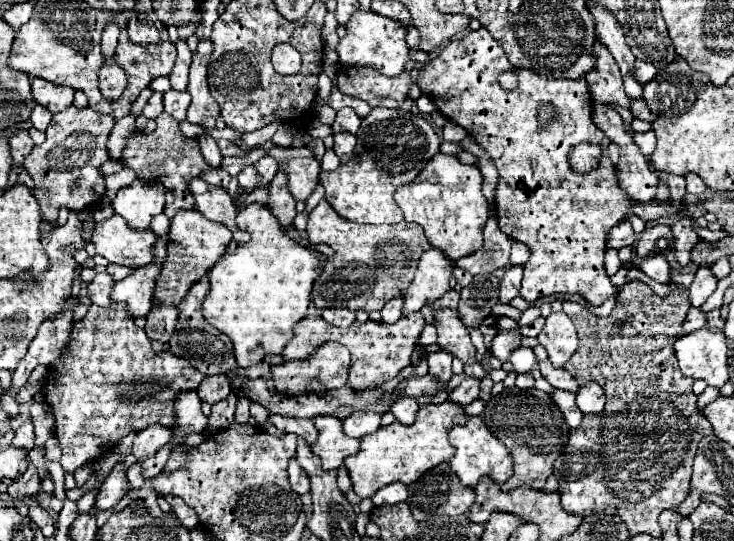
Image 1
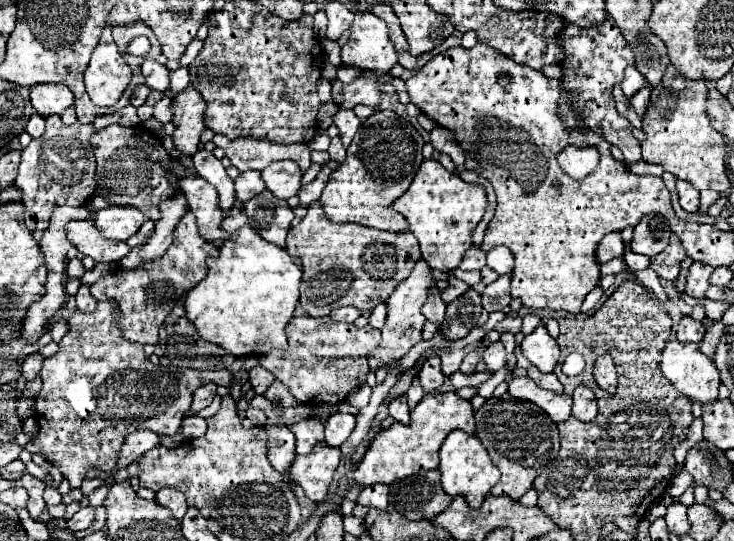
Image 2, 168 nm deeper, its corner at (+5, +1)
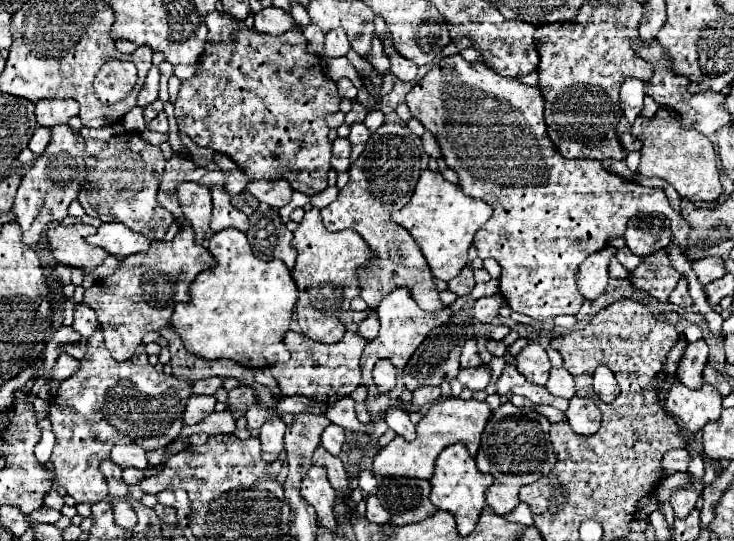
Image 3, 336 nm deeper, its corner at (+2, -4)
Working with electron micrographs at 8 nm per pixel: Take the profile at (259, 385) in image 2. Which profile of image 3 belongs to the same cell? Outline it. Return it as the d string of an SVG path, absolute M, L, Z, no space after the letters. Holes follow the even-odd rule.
M237 387L229 391L227 409L233 413L235 419L239 419L239 415L243 415L245 409L253 403L255 403L255 391L251 387Z

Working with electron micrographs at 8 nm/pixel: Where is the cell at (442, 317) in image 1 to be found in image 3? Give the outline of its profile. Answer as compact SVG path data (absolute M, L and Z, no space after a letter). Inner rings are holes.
M399 123L381 125L371 135L363 155L351 165L349 175L349 183L339 191L339 197L333 203L321 209L321 217L327 231L341 231L351 227L369 245L373 263L367 263L357 271L357 281L361 287L359 295L363 297L363 301L371 309L375 309L385 295L399 287L405 287L411 291L411 297L423 311L443 309L435 279L425 263L421 249L403 227L397 227L393 221L389 221L393 211L403 209L409 203L421 175L417 137L413 135L413 131L407 125Z

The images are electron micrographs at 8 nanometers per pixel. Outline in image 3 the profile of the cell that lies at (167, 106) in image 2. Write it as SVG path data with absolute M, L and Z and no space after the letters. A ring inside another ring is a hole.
M161 111L151 123L147 123L147 129L149 131L159 131L159 133L167 133L167 129L169 129L169 125L167 125L167 115L165 115L165 111Z

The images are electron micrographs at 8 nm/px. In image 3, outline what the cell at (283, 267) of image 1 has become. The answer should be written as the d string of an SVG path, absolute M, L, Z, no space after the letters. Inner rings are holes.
M223 229L215 233L209 239L209 251L215 257L217 265L211 271L205 271L197 275L189 287L189 301L177 303L169 327L173 327L183 345L203 359L233 359L243 367L249 369L261 369L271 367L275 363L283 363L289 359L289 351L285 349L283 337L289 331L289 323L295 311L297 301L297 285L291 277L289 269L273 259L273 261L261 261L251 253L251 247L247 243L245 233L237 229Z

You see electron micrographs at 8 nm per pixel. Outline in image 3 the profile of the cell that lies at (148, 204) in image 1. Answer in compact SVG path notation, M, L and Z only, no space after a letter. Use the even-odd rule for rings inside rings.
M103 223L99 227L99 231L87 239L87 243L105 249L107 253L115 255L117 259L147 251L147 247L151 245L151 241L147 237L131 231L123 223Z

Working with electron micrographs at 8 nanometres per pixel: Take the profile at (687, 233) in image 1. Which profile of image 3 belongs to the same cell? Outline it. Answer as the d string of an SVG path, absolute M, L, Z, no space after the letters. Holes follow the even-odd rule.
M655 251L655 255L649 255L649 259L643 257L637 269L627 277L633 287L647 291L661 303L669 299L669 293L675 289L679 279L681 275L671 267L665 251Z

